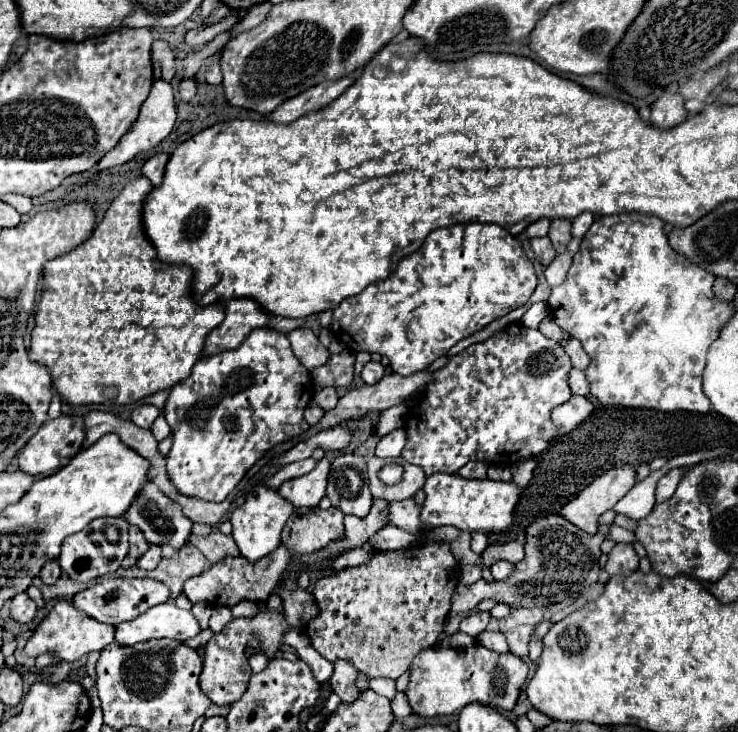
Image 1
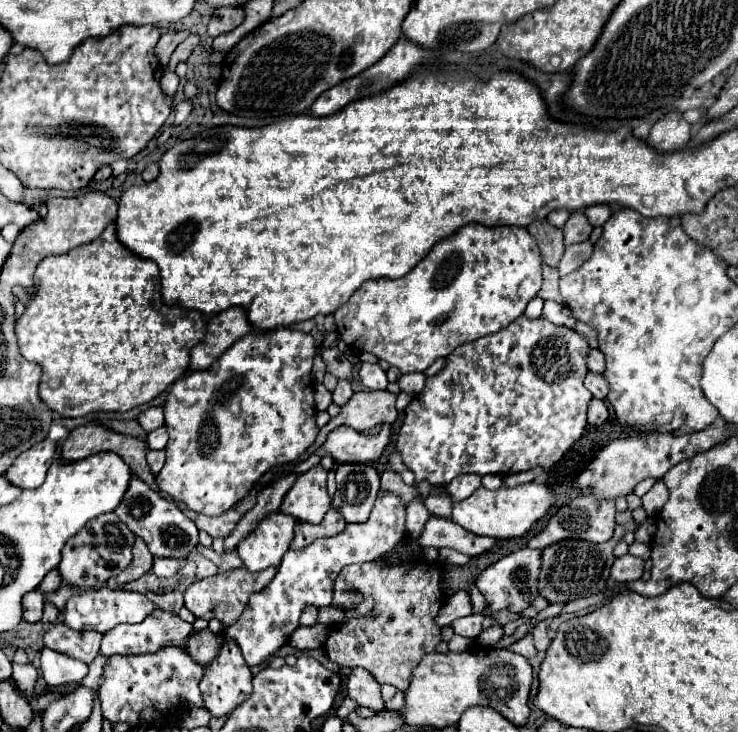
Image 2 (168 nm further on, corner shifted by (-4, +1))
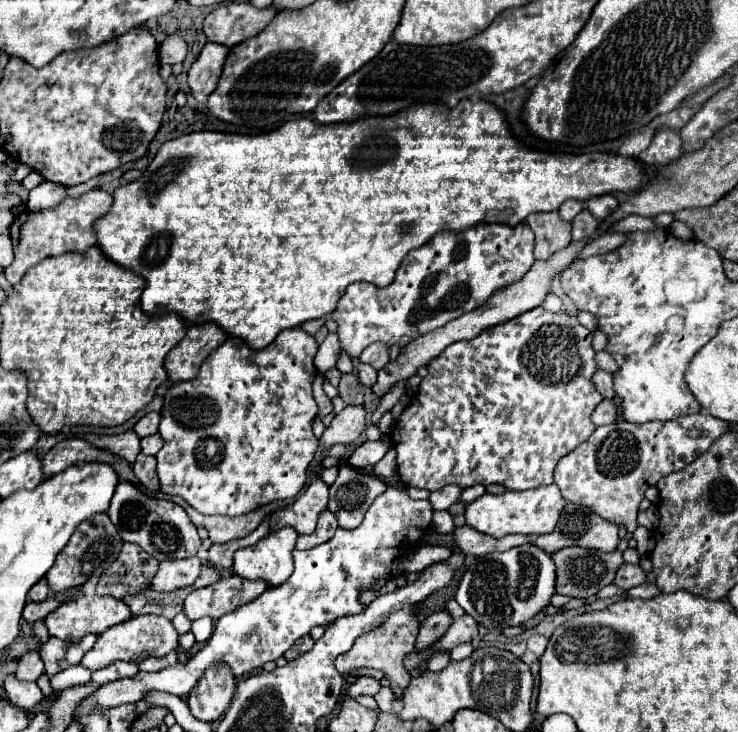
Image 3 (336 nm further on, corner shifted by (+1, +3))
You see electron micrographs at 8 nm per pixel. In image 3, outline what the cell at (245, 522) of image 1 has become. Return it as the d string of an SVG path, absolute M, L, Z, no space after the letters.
M284 526L282 530L270 532L266 538L262 538L260 542L256 542L250 548L242 548L234 554L234 574L248 578L248 580L266 580L270 586L278 586L282 582L286 582L290 578L290 572L294 570L292 566L292 550L294 550L294 542L296 542L298 532L290 530L290 526Z

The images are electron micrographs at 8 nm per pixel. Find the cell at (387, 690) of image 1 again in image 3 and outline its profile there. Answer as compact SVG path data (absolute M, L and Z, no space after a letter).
M382 686L380 692L378 692L374 698L376 698L376 702L378 702L378 706L380 706L382 712L392 712L392 700L394 700L394 694L392 694L392 690L390 690L388 686Z

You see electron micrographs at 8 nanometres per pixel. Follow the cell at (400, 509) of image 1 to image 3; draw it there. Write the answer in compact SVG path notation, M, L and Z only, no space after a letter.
M458 526L452 532L452 538L462 554L466 556L484 556L494 550L508 550L528 542L528 536L506 536L506 538L490 538L488 534L478 534L478 530L470 526Z

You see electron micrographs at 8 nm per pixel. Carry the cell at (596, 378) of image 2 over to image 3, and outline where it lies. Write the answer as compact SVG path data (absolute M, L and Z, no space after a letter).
M596 370L594 372L594 388L598 390L598 394L602 394L602 398L614 398L614 388L612 388L612 374L610 372L602 372Z

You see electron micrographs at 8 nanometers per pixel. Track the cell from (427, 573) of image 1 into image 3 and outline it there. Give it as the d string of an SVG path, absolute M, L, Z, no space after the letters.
M420 604L414 606L404 606L402 610L390 614L390 618L378 626L378 630L370 630L370 634L358 636L358 642L346 652L336 658L336 670L346 676L354 668L374 668L384 672L384 678L390 680L392 688L408 688L412 676L404 666L404 658L416 650L416 636L418 636L418 608Z

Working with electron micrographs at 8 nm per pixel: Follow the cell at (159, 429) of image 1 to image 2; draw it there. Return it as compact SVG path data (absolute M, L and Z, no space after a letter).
M161 426L147 434L147 446L149 450L163 450L167 446L167 428Z

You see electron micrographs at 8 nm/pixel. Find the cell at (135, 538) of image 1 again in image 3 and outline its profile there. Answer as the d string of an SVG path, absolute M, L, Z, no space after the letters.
M124 544L116 566L98 580L96 592L116 598L136 594L138 588L144 588L152 582L156 570L158 560L150 558L150 554L146 554L138 544Z

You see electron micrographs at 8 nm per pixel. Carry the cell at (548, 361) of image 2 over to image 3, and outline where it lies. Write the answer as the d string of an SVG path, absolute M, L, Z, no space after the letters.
M534 308L528 310L524 314L520 314L518 318L512 318L508 322L502 322L498 326L486 328L482 330L482 334L478 334L472 340L460 340L450 344L438 358L434 358L428 364L428 376L422 378L420 388L416 392L416 396L412 398L410 406L402 412L402 416L398 418L398 422L394 424L394 430L390 434L392 446L398 454L398 474L400 480L406 486L416 486L416 488L424 488L424 490L438 490L446 484L458 484L460 488L466 486L474 486L474 484L504 484L510 490L528 490L528 488L536 488L540 484L552 484L552 474L554 468L558 464L558 460L562 456L566 456L568 452L572 452L582 440L588 440L590 434L596 430L596 426L590 420L592 410L602 402L602 396L594 390L590 378L596 372L596 364L594 364L594 348L592 348L592 332L588 328L584 328L582 324L576 322L576 318L572 318L570 314L552 314L546 312L544 308Z

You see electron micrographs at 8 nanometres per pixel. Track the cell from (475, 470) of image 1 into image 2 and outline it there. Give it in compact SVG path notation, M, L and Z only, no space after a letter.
M463 474L463 476L457 476L451 484L447 484L445 490L447 490L451 502L459 502L459 500L469 498L477 488L481 488L481 476Z

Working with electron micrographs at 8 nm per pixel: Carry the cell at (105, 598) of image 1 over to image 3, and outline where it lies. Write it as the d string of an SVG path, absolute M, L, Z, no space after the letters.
M82 594L70 602L62 602L62 606L58 606L58 610L54 610L54 614L48 614L48 618L44 622L48 626L50 636L56 636L60 640L78 640L86 634L102 634L110 626L126 622L130 618L132 618L132 614L130 614L126 602L122 602L118 598L98 596L98 594Z

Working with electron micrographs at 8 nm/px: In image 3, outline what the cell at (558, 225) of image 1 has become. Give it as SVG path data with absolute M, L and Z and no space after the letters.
M584 208L582 214L578 214L574 220L572 220L572 240L578 242L578 240L586 240L588 236L592 236L598 228L598 220Z

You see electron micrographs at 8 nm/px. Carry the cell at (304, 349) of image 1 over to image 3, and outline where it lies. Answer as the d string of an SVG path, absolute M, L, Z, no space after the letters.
M342 374L338 390L340 390L340 398L344 400L344 404L362 404L364 400L362 384L358 382L354 374Z

